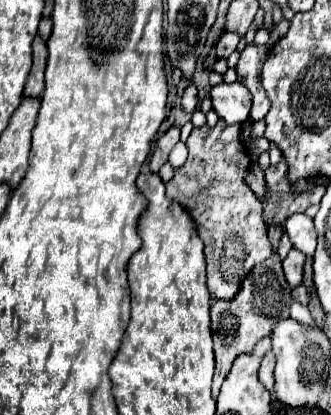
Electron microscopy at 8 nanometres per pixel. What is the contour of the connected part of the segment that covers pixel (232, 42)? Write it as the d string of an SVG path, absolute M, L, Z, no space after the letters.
M225 32L217 42L217 58L227 58L231 52L235 52L237 44L239 44L239 34Z

